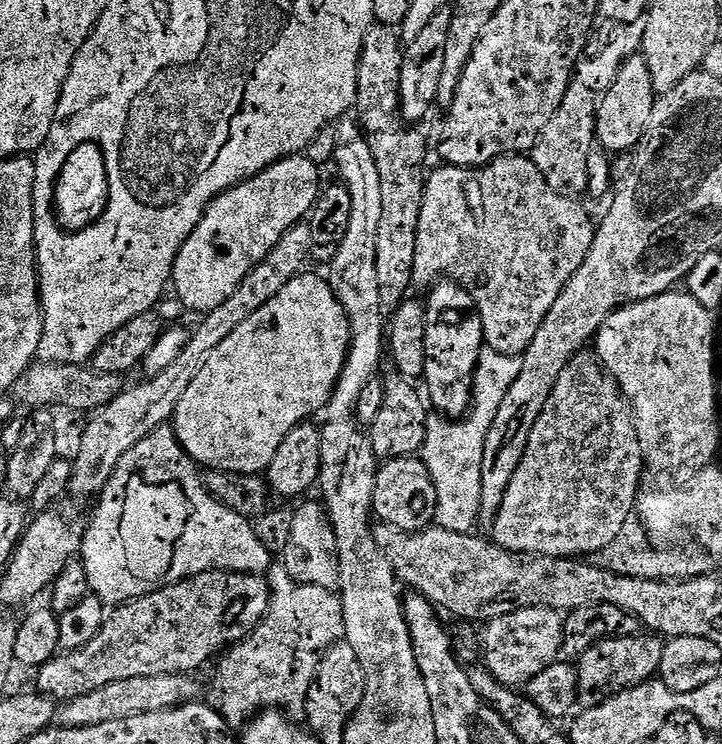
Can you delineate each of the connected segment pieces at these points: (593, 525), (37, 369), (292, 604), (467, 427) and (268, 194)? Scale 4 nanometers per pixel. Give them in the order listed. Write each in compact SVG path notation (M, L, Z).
M595 351L580 352L572 357L566 370L562 370L558 382L554 382L554 390L546 402L542 414L538 414L538 422L534 422L534 430L530 430L530 442L526 442L526 454L522 454L522 462L518 462L518 470L514 470L514 478L510 478L510 486L506 486L506 494L502 498L502 506L496 511L496 519L491 521L491 539L498 547L512 552L533 552L543 556L567 556L569 558L593 557L610 542L614 542L614 537L622 530L626 518L630 518L636 512L636 502L642 491L640 479L643 478L644 472L646 473L646 465L642 446L638 442L636 417L632 415L632 405L624 397L616 379L604 368Z
M36 360L20 376L14 394L24 403L32 406L30 408L64 406L70 410L80 410L87 413L108 405L118 394L124 392L127 384L127 379L123 374L100 373L84 364Z
M273 563L270 569L272 600L262 622L249 636L231 645L219 657L212 676L212 685L206 688L206 703L222 714L229 726L244 726L252 717L265 710L279 710L289 717L300 718L304 715L304 703L310 686L316 677L324 652L344 634L344 615L342 602L333 589L322 585L300 584L290 576L283 563Z
M485 347L476 367L476 377L472 383L472 406L468 414L459 418L439 414L428 417L424 447L418 455L426 470L430 470L430 478L434 478L435 523L446 530L471 533L480 520L482 454L486 450L486 434L490 434L490 426L494 426L494 414L498 414L498 406L502 406L506 394L510 394L514 378L518 378L520 372L516 364L520 359L520 356L495 352L493 348Z
M308 154L286 156L283 160L275 160L274 163L252 176L249 180L243 180L241 184L235 184L226 189L220 195L215 196L208 203L208 209L204 211L203 218L194 226L190 238L180 247L180 253L176 263L172 265L171 287L176 287L176 296L192 312L207 314L213 312L254 269L262 263L278 246L278 242L292 229L295 224L301 223L316 207L316 200L320 197L322 183L320 184L320 168L308 157Z

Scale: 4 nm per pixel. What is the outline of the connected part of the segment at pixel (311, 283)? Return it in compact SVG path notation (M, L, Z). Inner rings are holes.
M301 274L295 276L290 282L286 282L286 286L282 286L282 290L278 290L278 294L274 294L274 298L270 298L270 302L266 302L266 306L262 306L262 310L250 314L250 318L246 318L246 322L242 322L242 326L235 328L208 355L206 362L200 367L200 373L194 378L194 382L190 382L186 394L182 394L176 407L174 431L176 437L180 439L180 444L197 465L221 472L263 473L270 466L274 454L278 454L278 446L282 446L282 438L286 438L286 434L290 434L290 430L294 430L294 426L311 421L315 412L323 413L327 409L328 400L332 397L332 392L336 389L336 384L344 369L348 348L352 345L351 322L348 320L347 311L343 308L342 302L335 296L329 281L323 275L322 277L308 275Z

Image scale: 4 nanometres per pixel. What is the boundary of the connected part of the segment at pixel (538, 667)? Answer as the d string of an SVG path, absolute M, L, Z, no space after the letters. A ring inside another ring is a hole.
M546 607L520 608L487 621L482 660L499 684L521 687L553 663L563 651L564 621L557 610Z

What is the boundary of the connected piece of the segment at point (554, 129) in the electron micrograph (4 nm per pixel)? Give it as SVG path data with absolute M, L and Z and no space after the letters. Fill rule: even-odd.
M643 18L636 29L632 28L632 32L628 32L628 36L612 40L612 48L604 52L604 60L596 60L596 63L580 68L566 90L566 98L562 98L562 106L558 106L554 118L550 118L546 130L536 141L530 159L536 163L546 182L556 192L580 194L576 192L583 193L587 189L590 173L588 159L592 156L592 144L594 146L597 143L596 113L601 97L610 90L621 64L624 63L624 52L628 52L628 44L636 44L636 36L643 39L647 25L647 19Z

